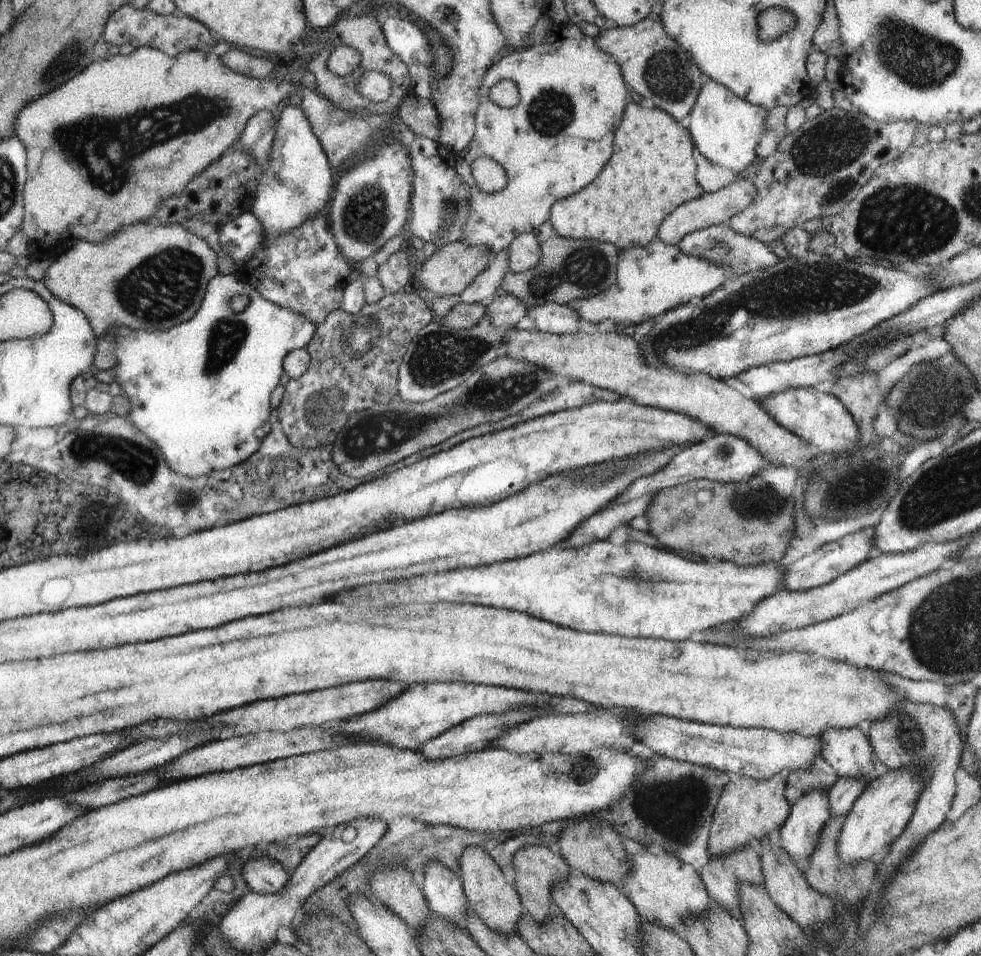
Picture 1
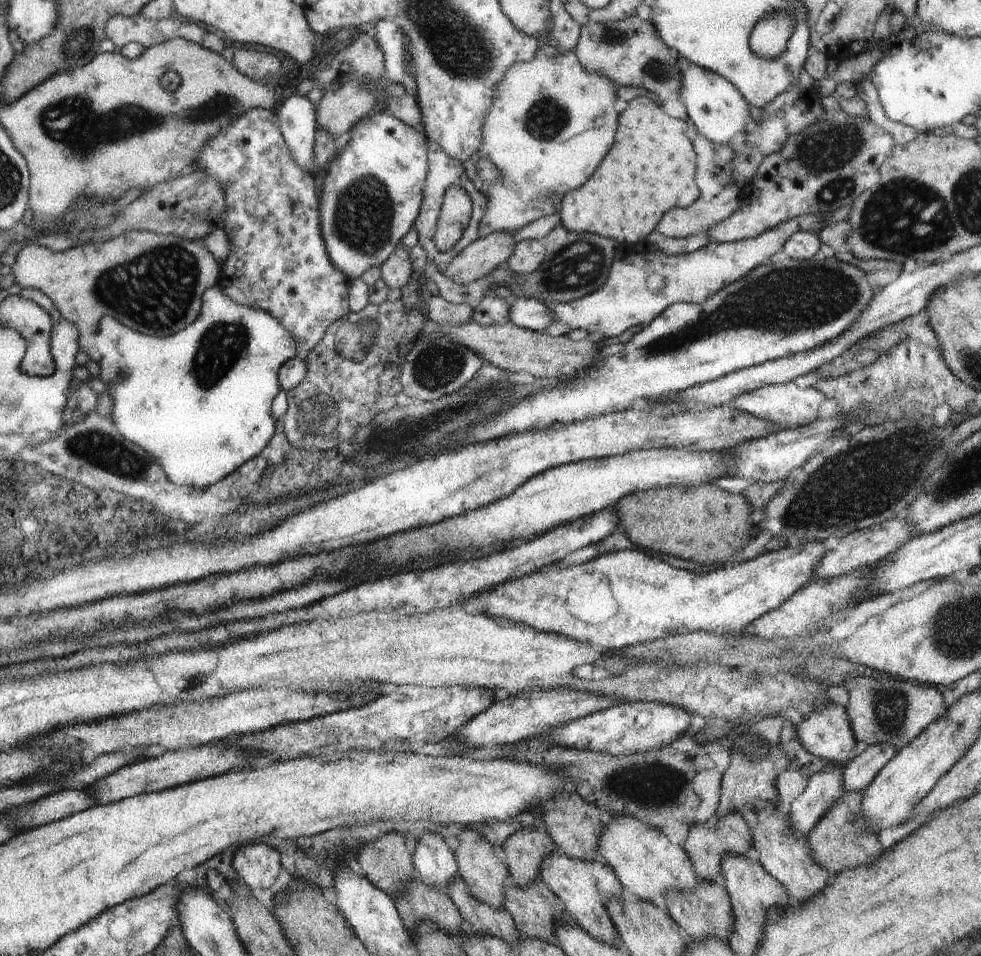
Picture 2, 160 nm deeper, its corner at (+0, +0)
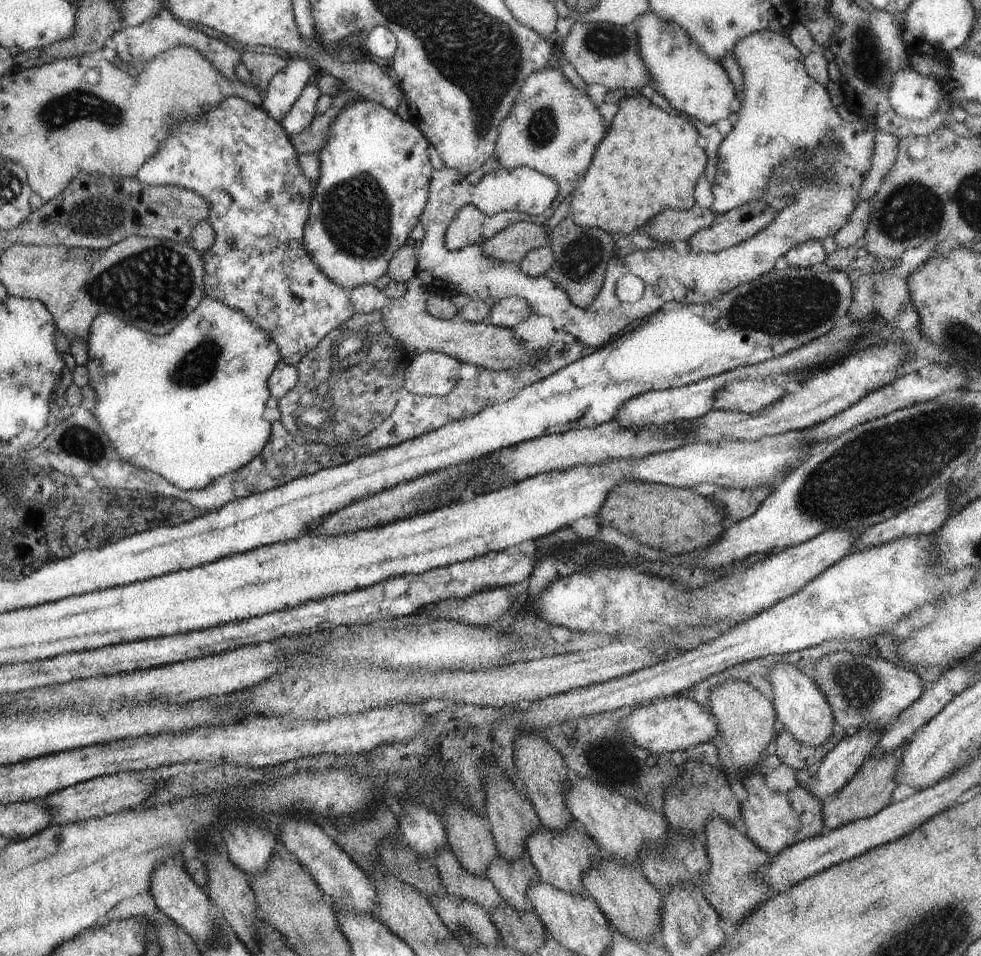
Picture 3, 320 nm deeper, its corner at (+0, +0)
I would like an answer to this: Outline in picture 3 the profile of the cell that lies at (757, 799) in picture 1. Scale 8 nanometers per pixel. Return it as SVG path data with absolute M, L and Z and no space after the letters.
M728 675L728 681L711 690L709 712L717 722L720 738L723 740L719 751L720 768L726 776L740 771L742 775L754 769L762 757L767 756L768 745L775 740L775 724L778 722L770 697L763 689L754 688L750 683Z

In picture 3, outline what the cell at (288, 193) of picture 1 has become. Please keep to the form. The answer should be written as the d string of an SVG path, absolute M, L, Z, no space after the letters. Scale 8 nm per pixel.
M308 84L304 87L288 114L279 121L288 136L300 134L303 130L307 130L317 114L316 101L321 94L321 90L314 84Z

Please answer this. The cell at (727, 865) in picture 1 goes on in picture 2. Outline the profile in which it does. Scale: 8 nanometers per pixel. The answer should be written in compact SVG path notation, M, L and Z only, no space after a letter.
M733 812L726 813L726 816L718 817L712 815L704 824L694 824L689 826L689 835L683 844L683 849L691 860L693 869L700 881L721 882L721 858L722 855L730 853L731 855L742 855L748 852L753 846L753 840L750 829L742 814Z

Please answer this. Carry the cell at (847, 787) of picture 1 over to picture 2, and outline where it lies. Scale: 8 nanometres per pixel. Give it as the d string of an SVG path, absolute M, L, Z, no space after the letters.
M878 743L868 745L859 756L854 756L843 767L842 782L845 792L864 792L874 777L894 758L892 745Z

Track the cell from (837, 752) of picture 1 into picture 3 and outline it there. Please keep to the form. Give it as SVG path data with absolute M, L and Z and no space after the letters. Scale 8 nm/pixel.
M778 662L765 676L764 690L773 700L778 722L802 744L809 747L820 746L837 731L835 718L826 696L811 677L790 663Z

